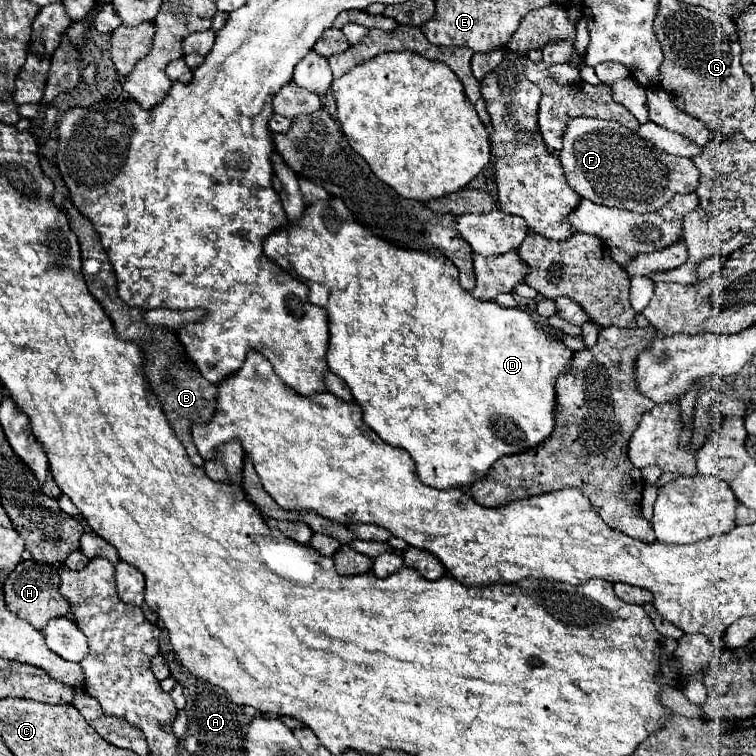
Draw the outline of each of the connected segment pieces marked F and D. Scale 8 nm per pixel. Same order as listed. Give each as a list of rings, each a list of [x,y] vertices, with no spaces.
[[[573,118],[565,130],[559,158],[567,182],[577,194],[629,212],[655,212],[675,194],[695,192],[699,184],[699,170],[691,160],[661,152],[629,128],[599,118]]]
[[[327,198],[319,200],[315,204],[305,206],[305,220],[301,224],[291,224],[279,228],[263,242],[263,254],[271,258],[275,264],[279,264],[283,270],[289,270],[295,274],[301,282],[307,284],[309,294],[307,300],[315,306],[325,308],[327,322],[329,322],[329,352],[327,352],[327,364],[333,374],[337,374],[345,384],[349,386],[353,398],[357,404],[361,404],[363,410],[363,422],[379,434],[383,442],[389,446],[403,448],[411,454],[411,458],[417,464],[417,476],[423,480],[423,484],[433,488],[465,488],[471,486],[475,480],[483,478],[485,472],[491,468],[495,460],[499,460],[505,454],[517,454],[523,450],[529,450],[549,438],[553,432],[555,420],[553,420],[553,406],[555,406],[555,388],[553,380],[569,368],[569,360],[573,352],[565,348],[565,344],[557,338],[551,338],[545,334],[537,322],[519,308],[503,308],[497,302],[491,300],[479,300],[473,298],[471,292],[463,290],[457,278],[457,268],[453,262],[441,252],[441,250],[407,250],[393,246],[377,236],[373,236],[369,230],[365,230],[361,224],[355,222],[353,214],[345,206],[341,198]]]

